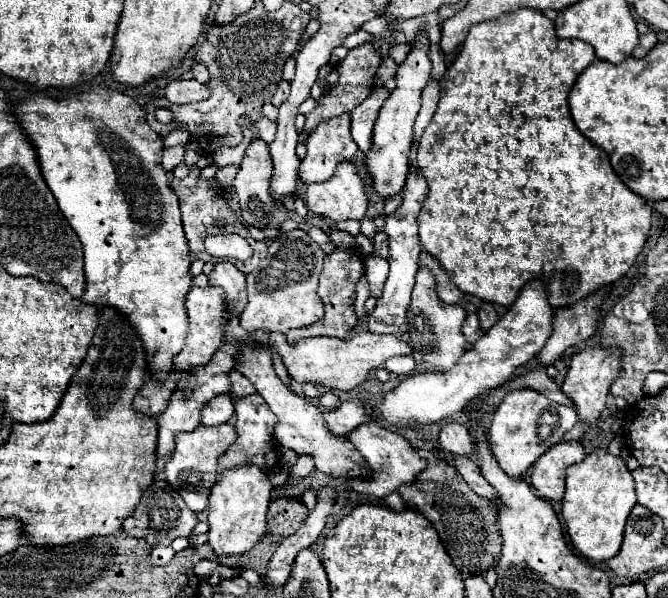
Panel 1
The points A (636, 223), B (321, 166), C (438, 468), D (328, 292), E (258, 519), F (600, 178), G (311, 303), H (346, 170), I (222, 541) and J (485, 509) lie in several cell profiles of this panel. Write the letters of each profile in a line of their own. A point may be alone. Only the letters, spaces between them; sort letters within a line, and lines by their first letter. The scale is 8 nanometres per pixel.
A F
B
C J
D
E I
G
H

